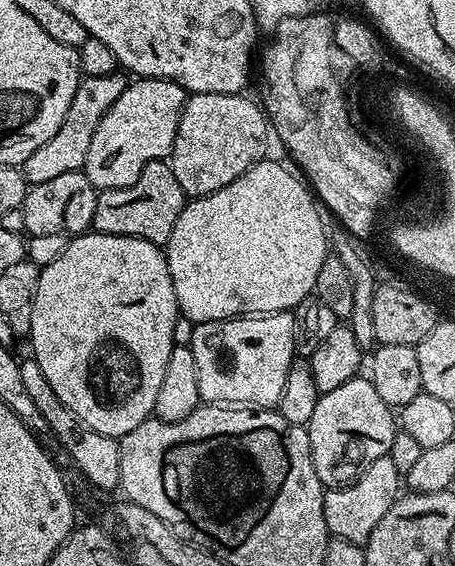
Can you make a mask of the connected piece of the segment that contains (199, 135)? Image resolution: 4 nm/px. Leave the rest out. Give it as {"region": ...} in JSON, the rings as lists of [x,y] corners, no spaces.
{"region":[[[189,94],[181,107],[173,152],[167,161],[179,180],[179,188],[190,198],[219,192],[231,180],[243,176],[256,162],[266,157],[265,145],[271,142],[271,123],[262,107],[239,94]]]}

